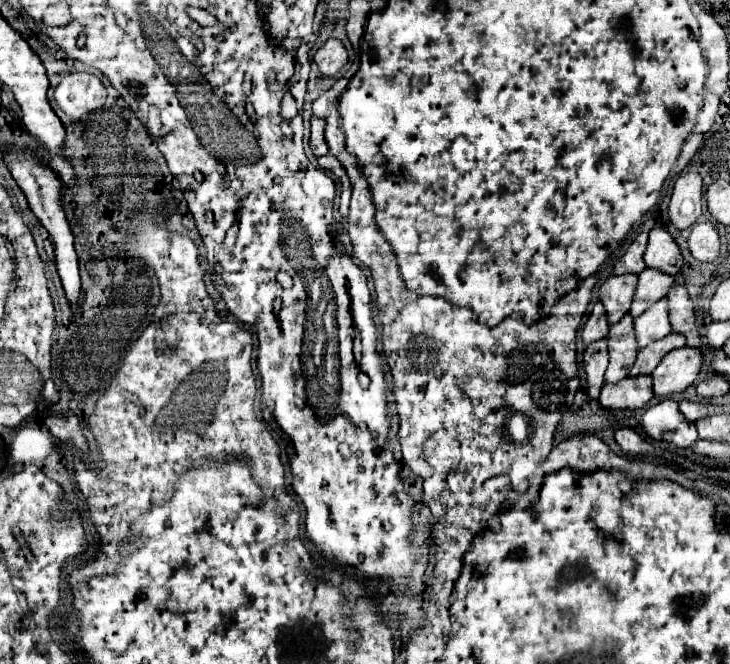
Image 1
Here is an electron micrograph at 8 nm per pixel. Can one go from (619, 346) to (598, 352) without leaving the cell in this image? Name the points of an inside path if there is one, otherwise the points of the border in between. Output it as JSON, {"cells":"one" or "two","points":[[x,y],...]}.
{"cells":"two","points":[[605,382],[605,373],[609,364],[609,348],[607,338]]}

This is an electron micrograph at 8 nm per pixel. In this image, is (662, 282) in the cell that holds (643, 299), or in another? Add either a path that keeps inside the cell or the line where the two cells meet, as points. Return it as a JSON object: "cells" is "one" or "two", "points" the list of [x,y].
{"cells":"one","points":[[649,287]]}

